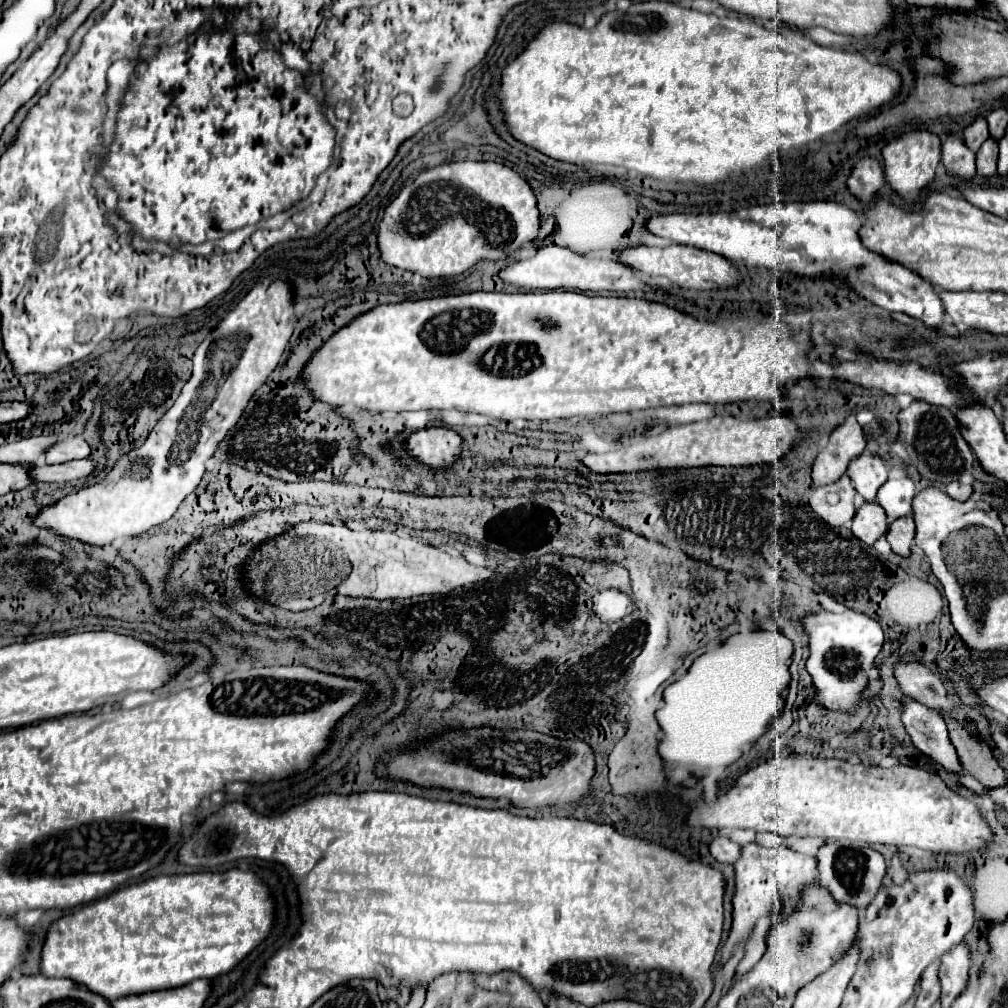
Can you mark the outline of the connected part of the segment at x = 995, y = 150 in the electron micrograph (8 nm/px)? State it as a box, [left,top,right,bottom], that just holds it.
[977,138,999,178]

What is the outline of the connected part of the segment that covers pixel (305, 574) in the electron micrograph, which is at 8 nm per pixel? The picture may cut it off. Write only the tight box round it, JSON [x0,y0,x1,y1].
[247,522,493,612]

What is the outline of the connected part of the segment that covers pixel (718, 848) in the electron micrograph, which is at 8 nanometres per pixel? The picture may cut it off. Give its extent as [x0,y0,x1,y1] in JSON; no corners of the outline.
[709,836,741,864]

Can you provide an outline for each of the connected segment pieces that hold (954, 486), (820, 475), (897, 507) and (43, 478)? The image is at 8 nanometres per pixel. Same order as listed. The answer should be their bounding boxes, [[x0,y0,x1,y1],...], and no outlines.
[[947,482,973,500],[811,414,865,486],[877,478,915,524],[31,458,95,482]]

